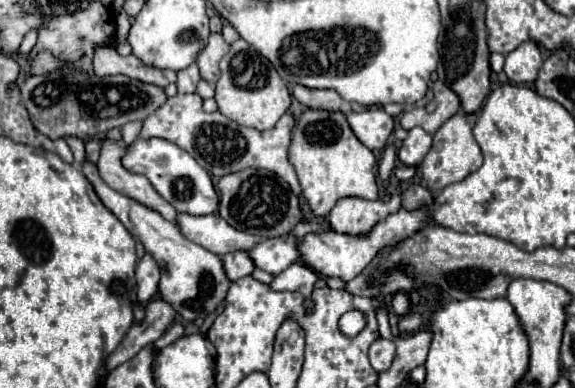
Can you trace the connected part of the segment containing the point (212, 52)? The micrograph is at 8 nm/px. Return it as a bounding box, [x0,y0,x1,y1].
[196,33,230,83]

